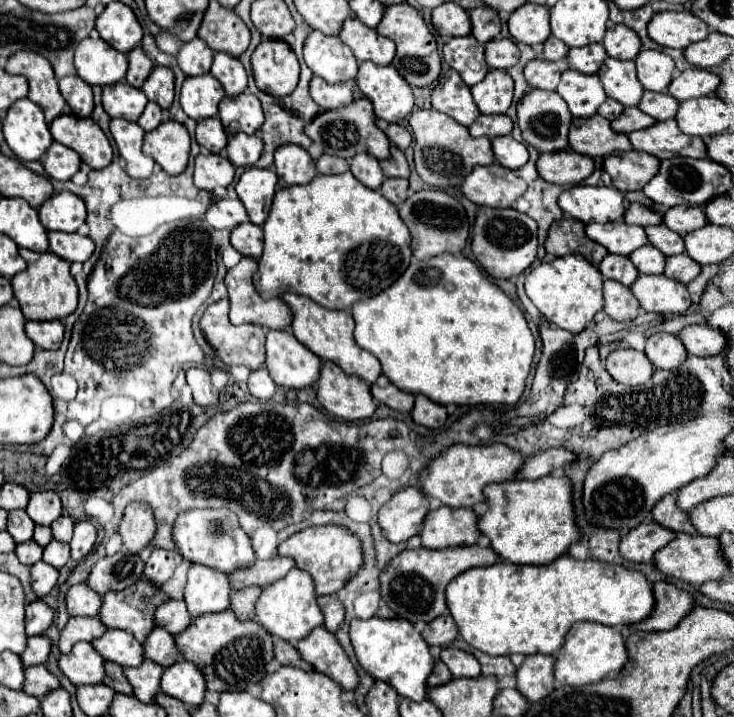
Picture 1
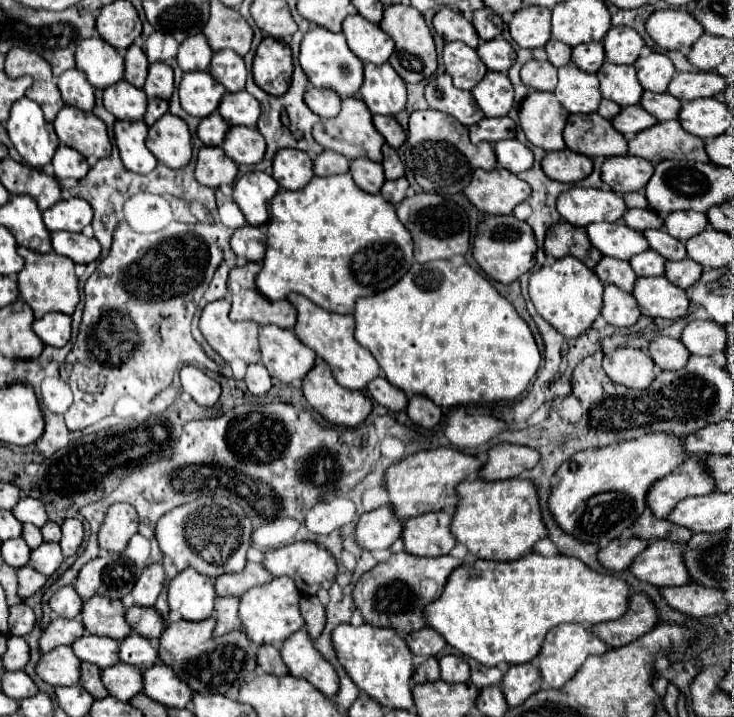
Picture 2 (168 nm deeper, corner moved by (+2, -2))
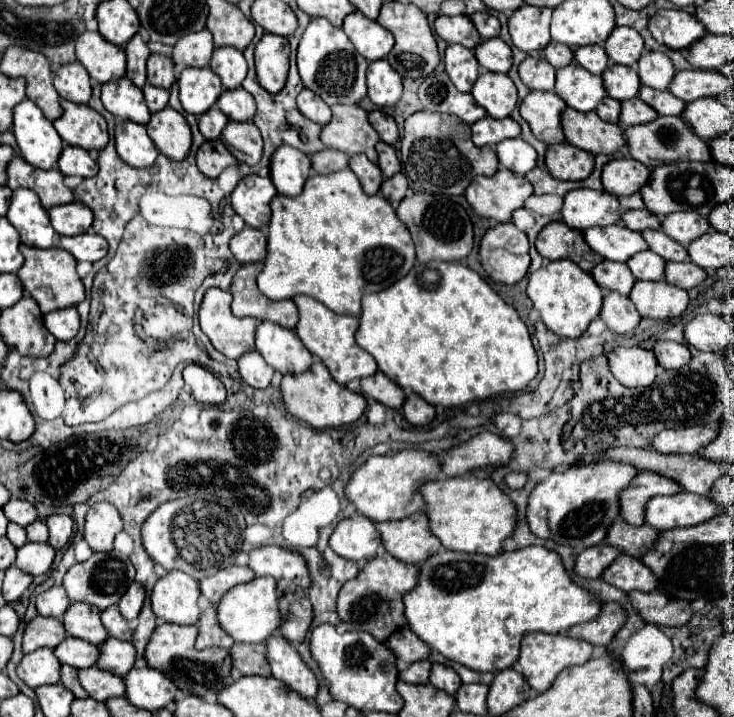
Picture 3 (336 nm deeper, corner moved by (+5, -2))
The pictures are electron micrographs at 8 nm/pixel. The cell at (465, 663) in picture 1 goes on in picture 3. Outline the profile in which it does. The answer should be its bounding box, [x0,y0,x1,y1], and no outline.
[429,665,461,695]

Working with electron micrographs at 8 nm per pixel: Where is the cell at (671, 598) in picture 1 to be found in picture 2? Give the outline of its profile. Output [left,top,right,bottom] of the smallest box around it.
[592,593,658,647]

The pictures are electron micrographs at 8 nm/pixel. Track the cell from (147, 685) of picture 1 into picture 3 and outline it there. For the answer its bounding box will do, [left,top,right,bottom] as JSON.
[79,667,123,701]

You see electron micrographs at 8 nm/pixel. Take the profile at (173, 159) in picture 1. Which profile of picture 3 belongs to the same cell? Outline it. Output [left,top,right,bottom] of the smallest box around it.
[147,107,191,161]

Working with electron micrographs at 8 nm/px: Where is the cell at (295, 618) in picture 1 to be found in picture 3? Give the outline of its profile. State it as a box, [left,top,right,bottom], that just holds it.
[217,577,281,643]

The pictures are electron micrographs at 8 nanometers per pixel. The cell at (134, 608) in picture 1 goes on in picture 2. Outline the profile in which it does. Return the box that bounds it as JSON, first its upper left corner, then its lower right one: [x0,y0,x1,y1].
[82,597,130,641]

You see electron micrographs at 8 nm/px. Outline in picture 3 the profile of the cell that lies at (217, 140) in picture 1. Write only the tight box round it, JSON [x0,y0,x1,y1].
[199,105,229,141]

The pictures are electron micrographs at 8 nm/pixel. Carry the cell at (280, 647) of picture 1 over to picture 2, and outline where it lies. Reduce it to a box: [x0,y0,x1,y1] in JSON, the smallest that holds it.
[258,645,288,675]

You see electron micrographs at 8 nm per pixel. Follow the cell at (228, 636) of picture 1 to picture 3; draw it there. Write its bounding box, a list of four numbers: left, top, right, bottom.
[145,623,231,697]

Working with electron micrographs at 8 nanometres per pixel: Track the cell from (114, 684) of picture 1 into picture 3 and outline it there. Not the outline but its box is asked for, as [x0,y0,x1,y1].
[61,665,87,697]

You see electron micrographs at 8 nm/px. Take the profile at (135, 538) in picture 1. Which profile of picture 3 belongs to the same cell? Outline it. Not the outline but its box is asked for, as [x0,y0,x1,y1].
[83,503,123,551]

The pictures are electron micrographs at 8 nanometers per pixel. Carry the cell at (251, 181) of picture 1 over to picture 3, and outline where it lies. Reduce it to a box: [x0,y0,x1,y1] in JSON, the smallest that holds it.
[229,175,277,229]

